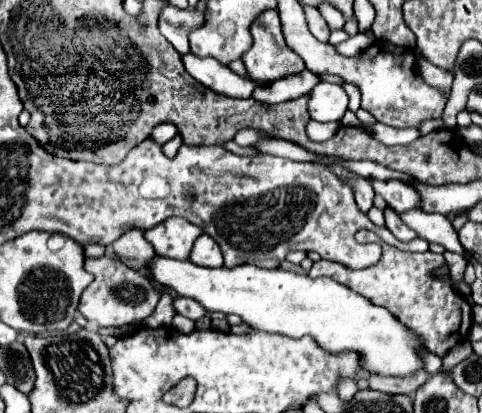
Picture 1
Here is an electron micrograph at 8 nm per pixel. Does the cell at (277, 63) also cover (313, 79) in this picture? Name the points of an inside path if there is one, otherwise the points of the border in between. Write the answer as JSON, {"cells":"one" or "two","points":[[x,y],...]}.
{"cells":"two","points":[[257,85],[272,83],[274,80],[286,78],[286,76],[291,76],[292,74],[299,74],[300,72],[303,72],[306,69]]}

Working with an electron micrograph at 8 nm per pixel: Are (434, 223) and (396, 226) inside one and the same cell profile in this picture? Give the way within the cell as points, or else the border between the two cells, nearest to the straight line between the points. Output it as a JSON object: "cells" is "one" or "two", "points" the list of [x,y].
{"cells":"two","points":[[400,213],[400,218],[402,218],[402,220],[410,228],[412,228],[414,232],[416,232],[417,237]]}

